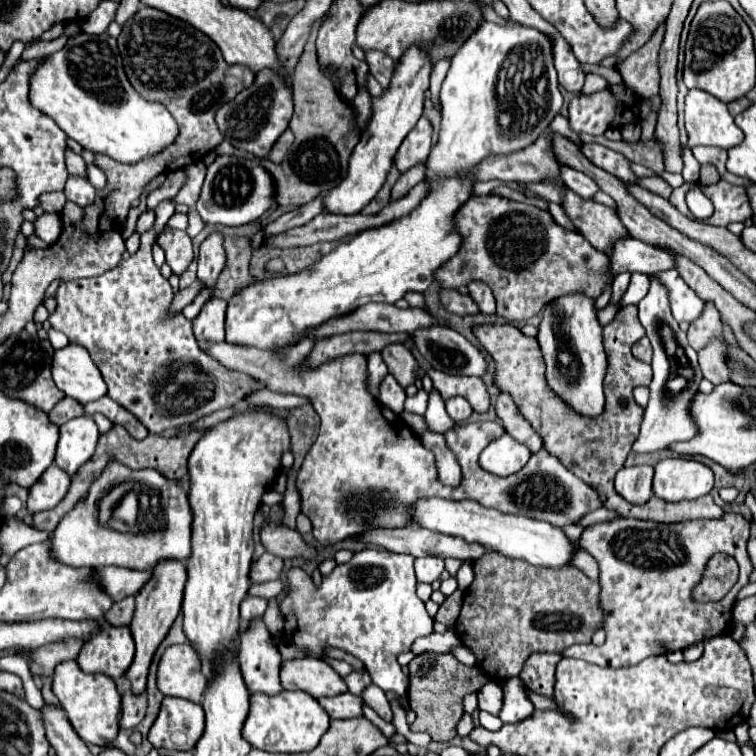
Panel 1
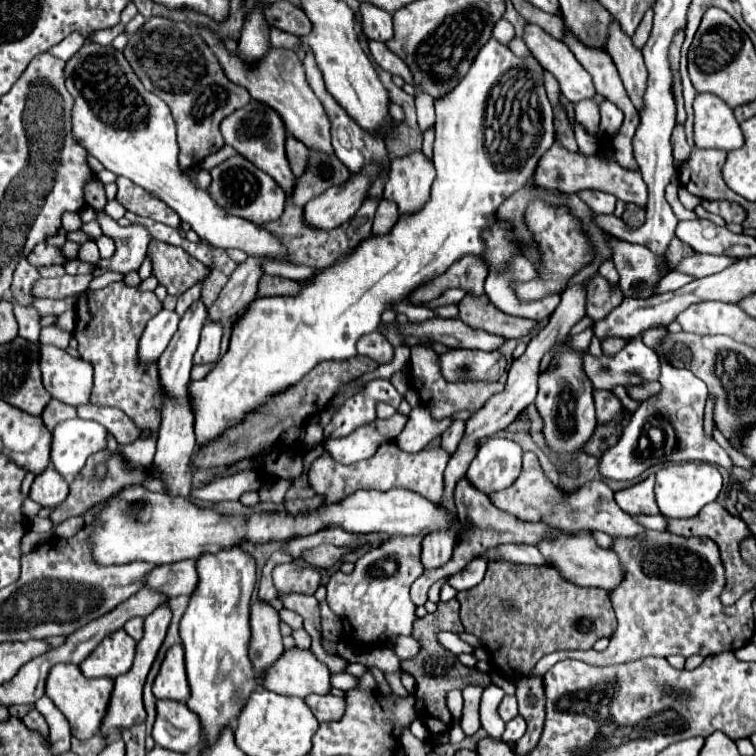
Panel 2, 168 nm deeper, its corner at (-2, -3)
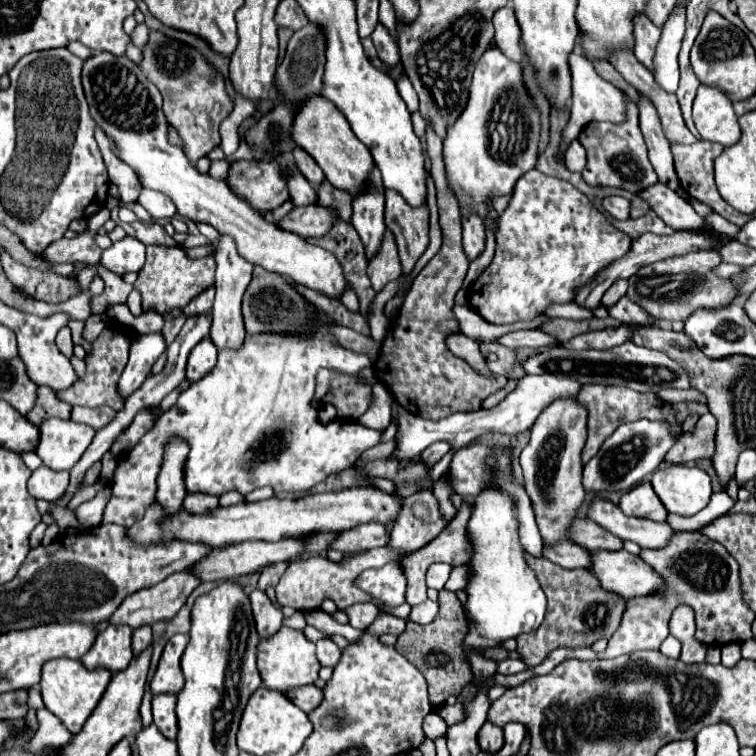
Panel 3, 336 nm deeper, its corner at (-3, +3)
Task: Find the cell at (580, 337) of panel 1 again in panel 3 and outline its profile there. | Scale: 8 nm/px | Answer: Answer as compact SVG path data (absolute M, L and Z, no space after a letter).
M562 397L552 401L536 419L528 447L520 455L524 469L524 487L532 499L536 521L546 543L566 539L570 521L584 501L582 487L582 459L580 453L588 437L588 409L576 397Z

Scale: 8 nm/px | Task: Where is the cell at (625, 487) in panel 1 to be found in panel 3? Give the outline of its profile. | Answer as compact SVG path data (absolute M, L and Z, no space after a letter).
M644 481L638 487L626 491L620 499L620 509L626 515L646 517L652 521L666 521L666 515L668 515L668 511L664 511L664 505L660 503L660 499L656 499L656 493L654 493L650 481Z

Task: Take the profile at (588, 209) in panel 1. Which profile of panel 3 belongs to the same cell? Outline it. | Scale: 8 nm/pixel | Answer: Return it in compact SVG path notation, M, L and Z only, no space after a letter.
M694 251L688 255L676 255L656 261L648 267L644 265L628 279L626 297L644 307L656 319L666 321L684 321L692 311L696 311L696 307L724 307L734 299L734 289L726 279L720 279L712 273L718 263L718 251Z

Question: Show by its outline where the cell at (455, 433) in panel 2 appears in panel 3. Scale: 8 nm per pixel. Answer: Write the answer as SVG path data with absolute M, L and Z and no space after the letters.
M438 441L438 443L432 443L430 447L426 447L426 451L422 453L422 459L424 459L428 465L434 465L434 463L438 463L448 451L450 451L450 443L448 443L448 441Z

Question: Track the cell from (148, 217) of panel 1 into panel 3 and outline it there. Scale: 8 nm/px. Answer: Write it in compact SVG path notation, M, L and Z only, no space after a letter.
M126 235L124 239L112 243L108 249L102 251L100 263L118 275L124 275L130 271L140 271L140 267L144 265L144 255L146 245L136 237Z

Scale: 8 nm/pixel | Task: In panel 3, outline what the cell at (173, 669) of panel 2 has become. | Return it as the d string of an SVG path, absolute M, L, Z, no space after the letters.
M174 635L168 639L164 653L160 657L158 669L154 673L154 679L150 683L152 693L178 693L184 687L184 675L180 667L180 657L186 649L188 635Z

